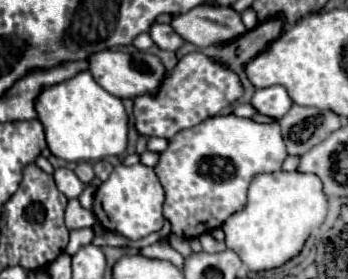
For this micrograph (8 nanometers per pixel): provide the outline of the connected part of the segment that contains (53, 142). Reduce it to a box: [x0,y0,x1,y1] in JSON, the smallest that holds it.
[36,71,128,161]

